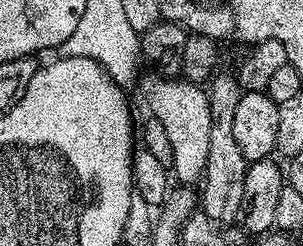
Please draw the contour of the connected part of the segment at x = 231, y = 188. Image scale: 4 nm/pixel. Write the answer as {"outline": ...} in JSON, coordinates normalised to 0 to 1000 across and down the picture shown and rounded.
{"outline":[[[719,289],[693,321],[683,350],[690,439],[696,455],[696,533],[690,565],[690,626],[680,650],[677,703],[663,740],[670,780],[657,797],[667,866],[686,874],[706,907],[769,907],[785,890],[802,813],[802,744],[812,732],[818,659],[776,573],[766,496],[776,492],[779,435],[805,382],[772,297]]]}

